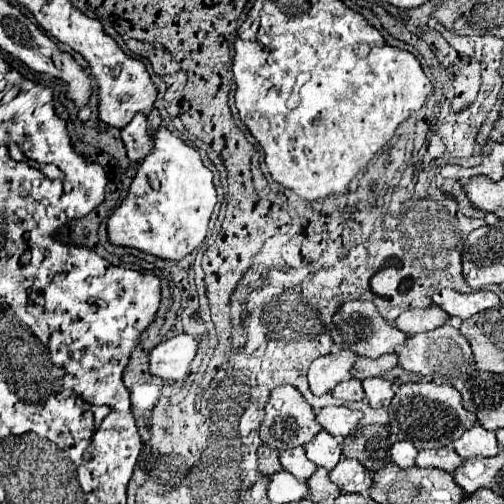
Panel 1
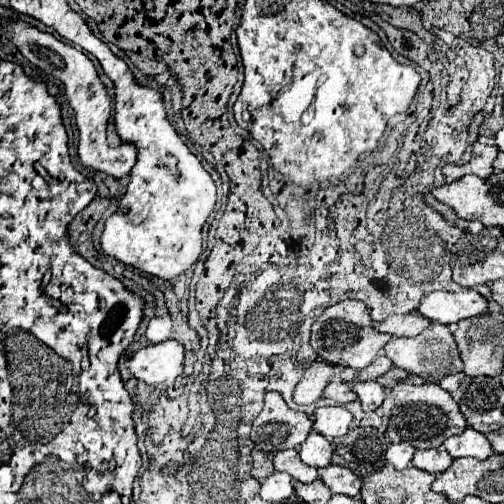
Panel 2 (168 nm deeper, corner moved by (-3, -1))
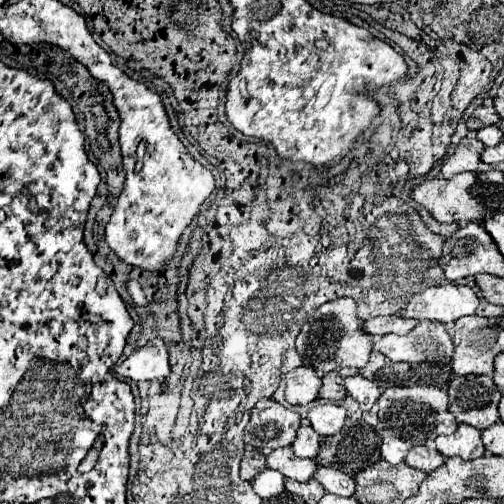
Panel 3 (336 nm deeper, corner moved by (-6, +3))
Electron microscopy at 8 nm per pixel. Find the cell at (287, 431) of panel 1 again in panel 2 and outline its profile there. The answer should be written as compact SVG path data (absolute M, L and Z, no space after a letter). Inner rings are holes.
M279 392L265 394L265 406L257 420L253 420L251 440L263 452L279 452L281 448L299 448L309 432L313 420L299 410L291 410Z

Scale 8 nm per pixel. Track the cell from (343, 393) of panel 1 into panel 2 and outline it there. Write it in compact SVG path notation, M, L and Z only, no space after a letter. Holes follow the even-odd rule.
M333 380L333 382L329 382L329 386L325 388L323 396L325 396L325 398L331 398L331 400L335 400L335 402L339 402L339 404L347 404L347 402L357 400L357 394L353 392L351 384L347 384L347 382L343 382L343 380Z

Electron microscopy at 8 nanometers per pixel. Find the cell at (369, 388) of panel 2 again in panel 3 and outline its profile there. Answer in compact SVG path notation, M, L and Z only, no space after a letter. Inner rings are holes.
M356 374L356 376L348 376L342 380L342 386L348 390L348 394L360 404L362 410L370 410L374 406L374 402L380 398L380 388L372 382L366 380L364 376Z

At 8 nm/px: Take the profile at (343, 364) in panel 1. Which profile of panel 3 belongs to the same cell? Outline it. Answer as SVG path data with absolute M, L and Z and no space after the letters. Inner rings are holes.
M298 366L286 374L286 392L284 398L292 406L304 406L318 396L320 376L310 366Z

